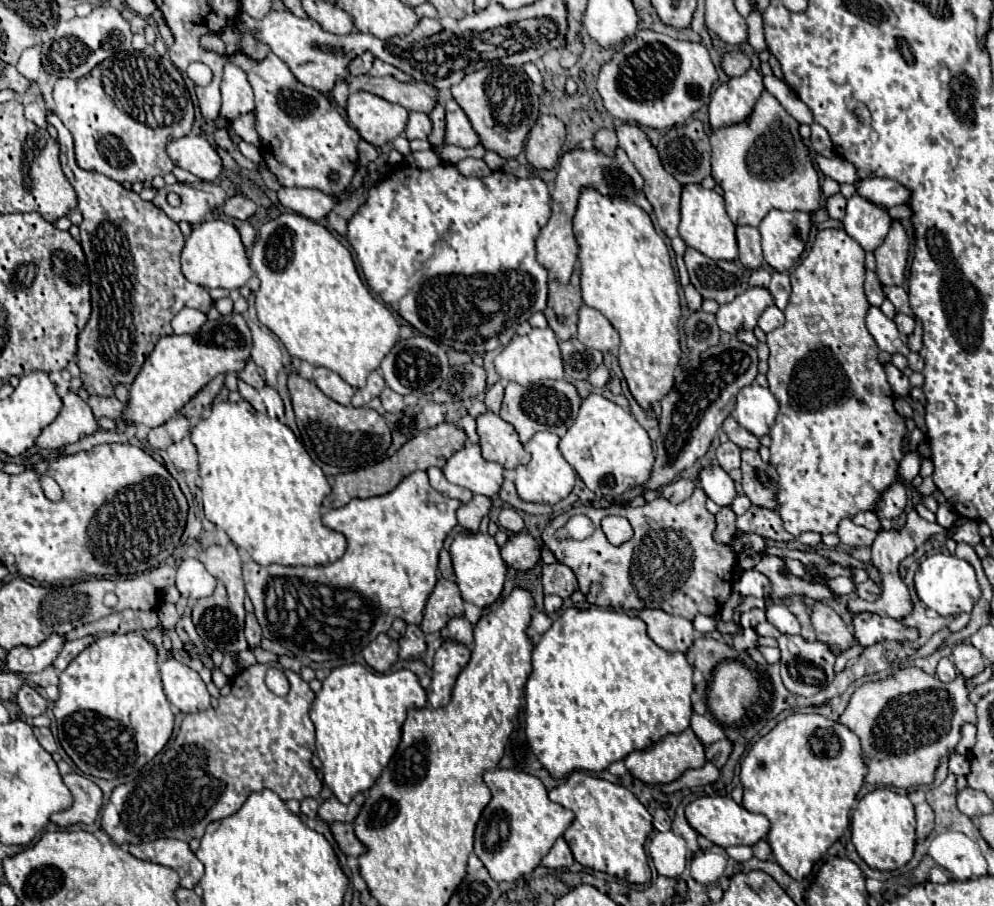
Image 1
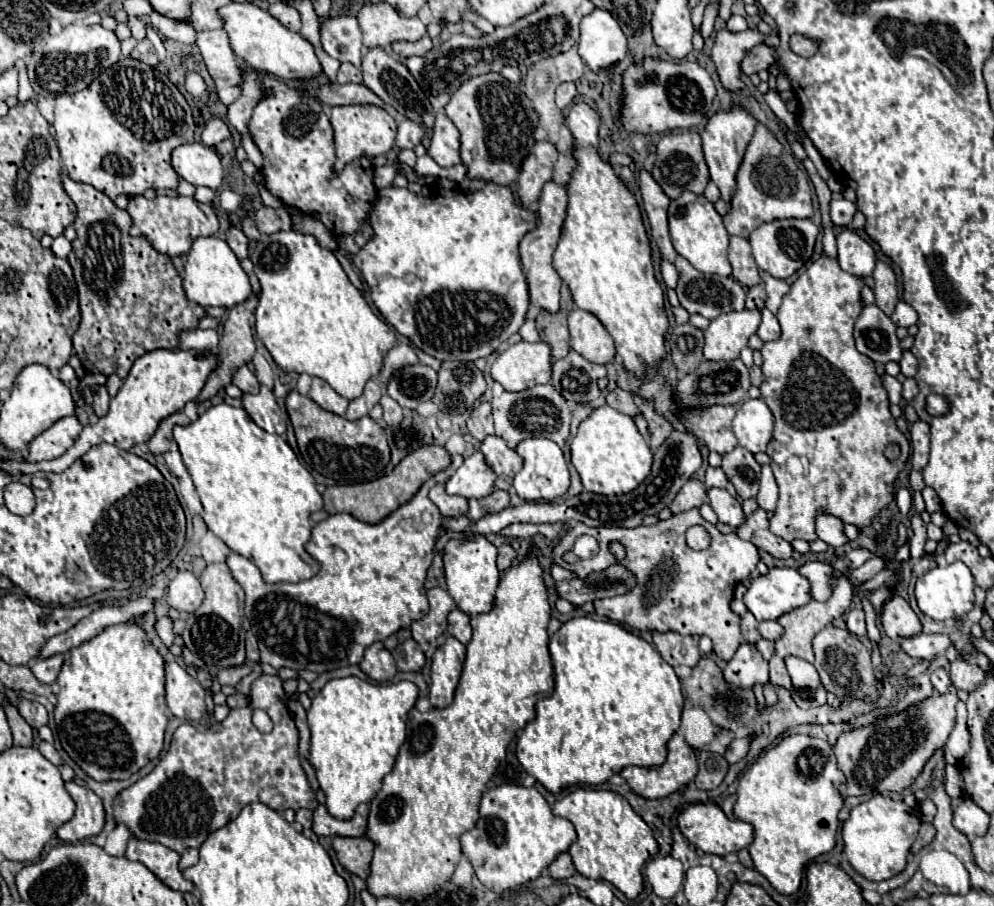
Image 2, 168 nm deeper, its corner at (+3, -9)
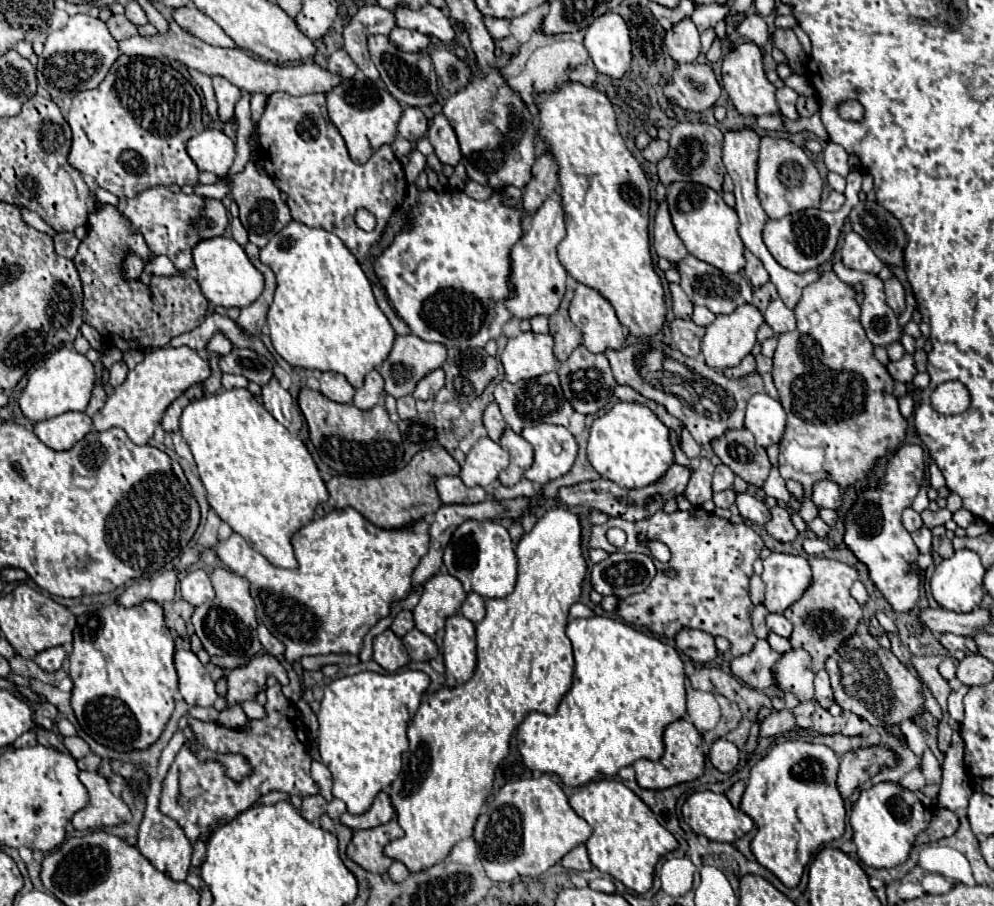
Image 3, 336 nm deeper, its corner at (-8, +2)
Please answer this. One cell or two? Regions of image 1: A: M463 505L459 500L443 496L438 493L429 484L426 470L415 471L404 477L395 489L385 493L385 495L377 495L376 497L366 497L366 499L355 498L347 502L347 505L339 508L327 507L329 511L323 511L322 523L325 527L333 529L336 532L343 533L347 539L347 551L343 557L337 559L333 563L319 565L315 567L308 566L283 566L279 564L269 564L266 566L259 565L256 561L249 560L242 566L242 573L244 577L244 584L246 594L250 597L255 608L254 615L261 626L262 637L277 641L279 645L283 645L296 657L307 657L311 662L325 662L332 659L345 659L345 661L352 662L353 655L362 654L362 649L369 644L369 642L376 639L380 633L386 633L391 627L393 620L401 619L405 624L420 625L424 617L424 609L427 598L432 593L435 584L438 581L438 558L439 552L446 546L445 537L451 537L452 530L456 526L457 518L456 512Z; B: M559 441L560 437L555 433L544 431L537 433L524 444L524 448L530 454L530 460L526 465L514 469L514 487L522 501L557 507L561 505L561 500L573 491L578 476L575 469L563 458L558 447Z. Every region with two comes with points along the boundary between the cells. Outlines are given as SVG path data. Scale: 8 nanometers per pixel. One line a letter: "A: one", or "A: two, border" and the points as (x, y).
A: one
B: one

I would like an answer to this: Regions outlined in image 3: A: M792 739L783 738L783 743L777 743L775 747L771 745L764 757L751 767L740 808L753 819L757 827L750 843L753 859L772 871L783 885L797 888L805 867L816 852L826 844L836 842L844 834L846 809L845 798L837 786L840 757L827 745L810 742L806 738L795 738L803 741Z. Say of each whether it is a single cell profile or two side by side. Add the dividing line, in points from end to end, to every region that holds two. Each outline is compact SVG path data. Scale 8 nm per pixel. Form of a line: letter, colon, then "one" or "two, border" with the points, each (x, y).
A: one

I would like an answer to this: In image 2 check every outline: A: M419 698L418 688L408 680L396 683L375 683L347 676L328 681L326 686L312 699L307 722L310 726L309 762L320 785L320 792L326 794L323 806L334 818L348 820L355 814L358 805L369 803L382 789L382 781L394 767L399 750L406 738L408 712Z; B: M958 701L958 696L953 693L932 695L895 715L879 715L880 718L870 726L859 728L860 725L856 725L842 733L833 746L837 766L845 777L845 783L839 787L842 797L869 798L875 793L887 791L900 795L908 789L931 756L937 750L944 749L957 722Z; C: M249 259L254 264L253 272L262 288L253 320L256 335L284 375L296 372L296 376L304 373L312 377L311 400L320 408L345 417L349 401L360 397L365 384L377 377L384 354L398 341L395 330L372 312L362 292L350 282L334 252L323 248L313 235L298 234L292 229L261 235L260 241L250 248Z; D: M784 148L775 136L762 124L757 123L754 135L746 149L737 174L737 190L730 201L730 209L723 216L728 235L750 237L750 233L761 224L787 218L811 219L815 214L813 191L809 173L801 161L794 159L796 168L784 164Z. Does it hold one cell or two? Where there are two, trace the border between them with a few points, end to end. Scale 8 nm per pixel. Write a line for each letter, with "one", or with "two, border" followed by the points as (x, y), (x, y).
A: one
B: one
C: two, border (312, 377), (321, 377), (349, 400)
D: one

